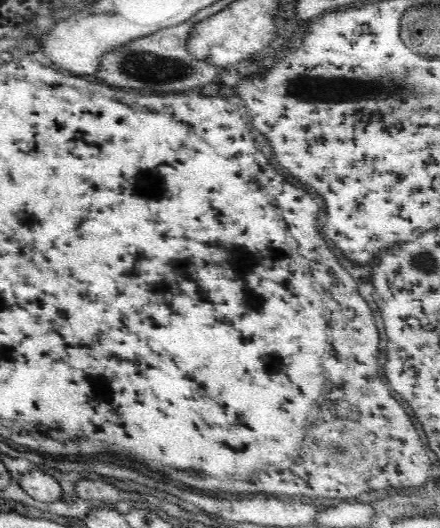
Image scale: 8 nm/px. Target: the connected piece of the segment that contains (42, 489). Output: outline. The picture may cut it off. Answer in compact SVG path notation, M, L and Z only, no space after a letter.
M35 469L21 477L20 488L31 498L47 505L59 502L62 496L59 482L53 476Z

